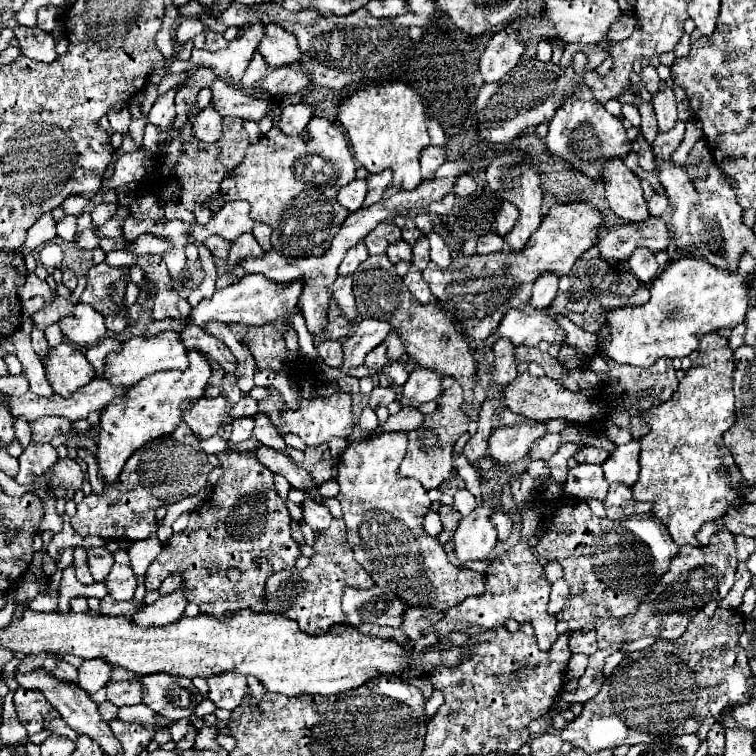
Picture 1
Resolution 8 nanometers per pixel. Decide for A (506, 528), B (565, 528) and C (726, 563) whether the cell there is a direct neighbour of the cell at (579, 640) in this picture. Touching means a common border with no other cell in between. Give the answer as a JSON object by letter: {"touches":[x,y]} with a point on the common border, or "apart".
{"A":"apart","B":{"touches":[583,626]},"C":{"touches":[596,635]}}

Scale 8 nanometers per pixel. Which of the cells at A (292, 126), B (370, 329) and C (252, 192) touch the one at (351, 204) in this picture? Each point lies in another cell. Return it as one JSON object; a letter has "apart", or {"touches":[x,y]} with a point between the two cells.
{"A":"apart","B":"apart","C":{"touches":[338,200]}}

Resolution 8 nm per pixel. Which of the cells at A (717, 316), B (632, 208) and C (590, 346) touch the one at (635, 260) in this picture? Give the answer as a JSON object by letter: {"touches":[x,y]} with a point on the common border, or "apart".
{"A":{"touches":[654,278]},"B":"apart","C":"apart"}

